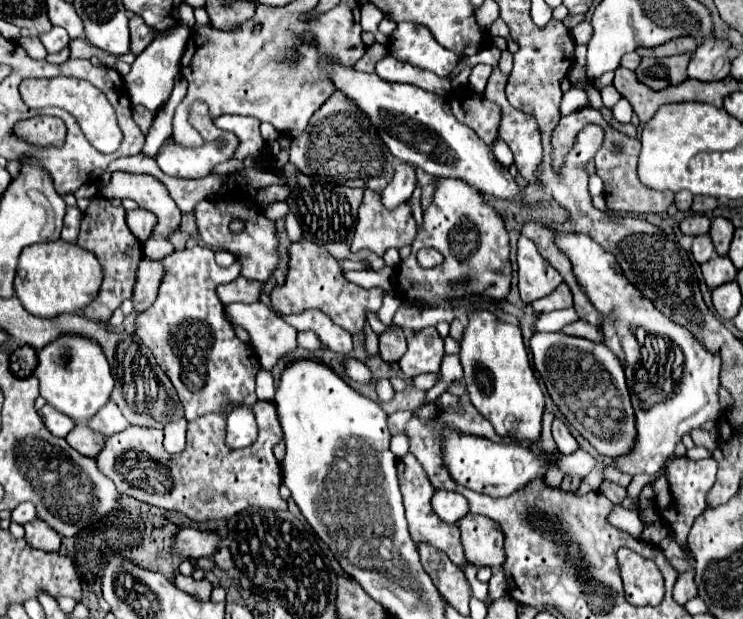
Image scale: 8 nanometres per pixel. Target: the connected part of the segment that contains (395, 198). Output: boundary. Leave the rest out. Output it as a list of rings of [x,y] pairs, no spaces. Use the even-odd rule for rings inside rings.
[[[398,163],[396,165],[396,175],[394,175],[392,183],[386,189],[380,191],[382,205],[388,207],[388,209],[394,209],[394,207],[402,205],[404,201],[408,201],[412,191],[414,191],[414,183],[416,183],[414,165]]]

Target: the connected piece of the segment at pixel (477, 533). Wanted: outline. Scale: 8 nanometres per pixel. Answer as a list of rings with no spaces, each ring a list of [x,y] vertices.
[[[468,513],[458,521],[462,533],[464,555],[476,567],[500,567],[504,563],[504,533],[500,527],[482,515]]]

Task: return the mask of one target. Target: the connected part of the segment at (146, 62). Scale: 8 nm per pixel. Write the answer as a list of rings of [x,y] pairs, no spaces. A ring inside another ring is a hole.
[[[178,23],[176,29],[172,29],[172,31],[168,29],[168,33],[158,33],[154,37],[154,41],[136,57],[130,73],[124,77],[126,91],[134,105],[144,105],[150,113],[156,113],[168,101],[174,79],[180,71],[180,59],[186,49],[188,37],[190,37],[190,29],[184,23]]]

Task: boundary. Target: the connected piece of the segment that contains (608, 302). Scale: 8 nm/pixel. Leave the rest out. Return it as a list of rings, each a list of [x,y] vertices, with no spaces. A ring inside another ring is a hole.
[[[554,231],[554,245],[570,259],[578,285],[602,319],[606,319],[606,329],[614,329],[624,353],[622,365],[636,415],[636,441],[630,453],[614,459],[614,465],[622,473],[654,475],[668,463],[686,433],[724,415],[718,397],[722,361],[716,353],[704,349],[704,343],[696,341],[692,331],[664,317],[664,313],[620,273],[614,253],[604,251],[588,235]],[[636,329],[644,329],[650,343],[640,343]]]

